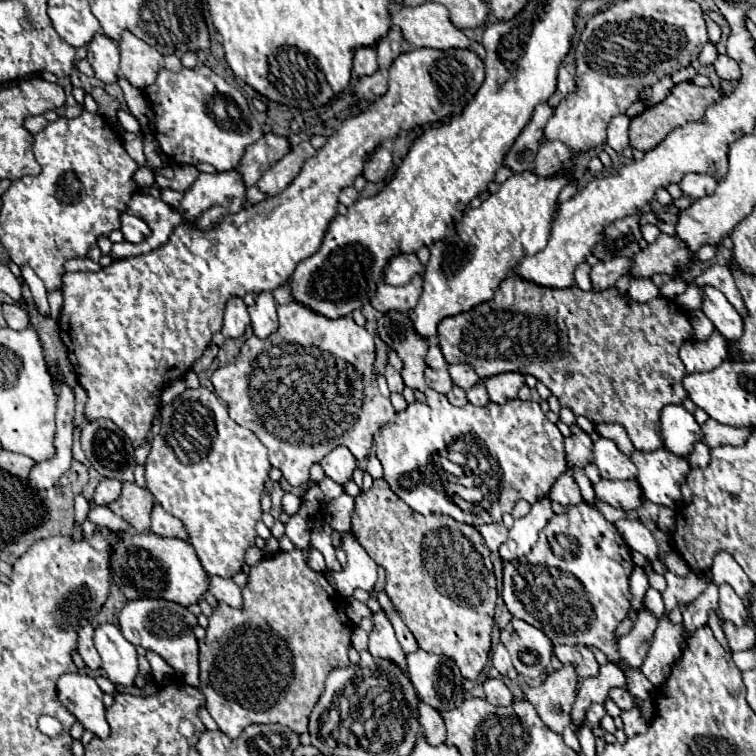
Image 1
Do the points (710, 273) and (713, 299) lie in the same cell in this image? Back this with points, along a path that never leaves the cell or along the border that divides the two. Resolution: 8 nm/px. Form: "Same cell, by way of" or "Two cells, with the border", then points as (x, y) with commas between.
Two cells, with the border (703, 288), (705, 286), (712, 286), (712, 288), (720, 290), (743, 319)

